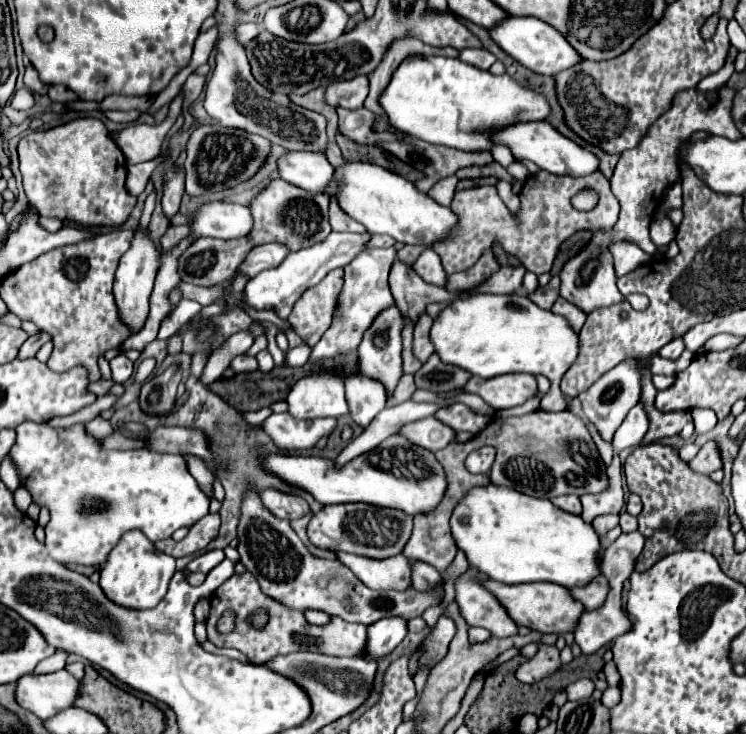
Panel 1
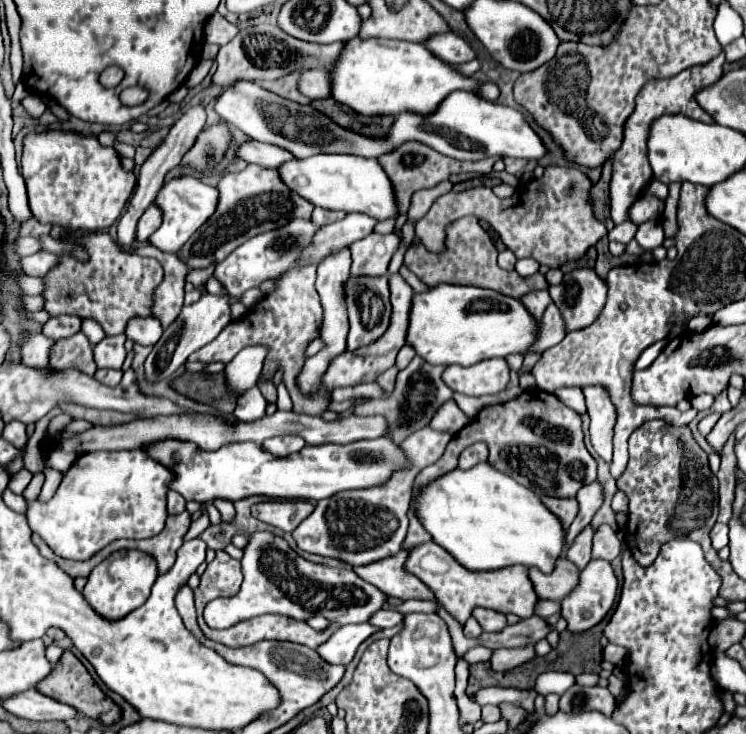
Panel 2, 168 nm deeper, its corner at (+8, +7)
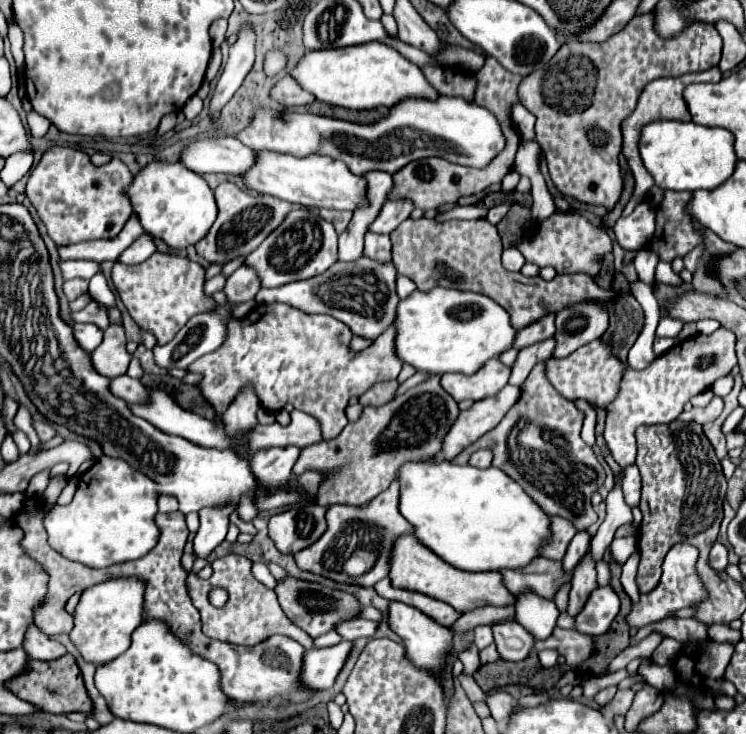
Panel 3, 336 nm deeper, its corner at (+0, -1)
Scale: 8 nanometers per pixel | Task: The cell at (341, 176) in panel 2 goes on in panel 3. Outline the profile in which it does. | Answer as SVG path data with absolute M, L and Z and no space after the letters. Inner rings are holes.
M258 150L256 162L248 172L242 174L246 190L258 194L270 194L274 198L314 208L332 208L332 210L356 210L368 206L366 202L366 182L362 176L352 174L340 160L332 160L320 154L308 154L296 158L290 154L276 154L272 150Z

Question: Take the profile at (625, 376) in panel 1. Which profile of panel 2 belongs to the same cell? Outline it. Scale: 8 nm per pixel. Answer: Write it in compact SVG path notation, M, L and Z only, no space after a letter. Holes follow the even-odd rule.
M584 386L582 394L586 398L586 408L590 416L590 440L594 450L606 462L612 460L612 436L616 424L616 406L608 394L606 386Z

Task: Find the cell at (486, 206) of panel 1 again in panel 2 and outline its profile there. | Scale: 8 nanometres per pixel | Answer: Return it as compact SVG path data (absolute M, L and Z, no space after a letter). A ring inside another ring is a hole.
M546 166L542 178L532 178L532 180L524 182L522 186L516 188L516 194L512 198L498 198L492 192L492 188L488 188L488 186L478 186L478 188L464 190L464 192L448 192L444 196L440 196L432 204L430 212L416 224L416 236L422 240L426 250L442 254L442 250L446 248L446 226L456 222L458 218L476 216L476 218L490 222L490 226L498 232L500 240L516 254L516 258L534 258L538 264L546 264L548 268L558 268L560 264L564 264L568 260L580 258L590 246L594 246L606 234L606 226L594 214L590 190L592 190L592 182L590 182L588 174L582 172L580 168ZM570 184L576 184L574 192L568 190Z

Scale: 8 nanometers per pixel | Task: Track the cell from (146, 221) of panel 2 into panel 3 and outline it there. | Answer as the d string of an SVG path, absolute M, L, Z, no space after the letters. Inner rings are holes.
M144 234L144 236L140 236L130 248L126 248L126 250L120 254L118 262L124 262L124 264L140 264L140 262L144 262L146 258L150 258L154 252L156 252L156 246L154 246L152 238L150 238L148 234Z

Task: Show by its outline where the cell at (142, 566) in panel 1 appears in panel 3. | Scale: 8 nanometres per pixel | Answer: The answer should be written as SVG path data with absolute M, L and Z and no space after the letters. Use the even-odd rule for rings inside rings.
M136 578L108 580L84 590L74 612L74 628L68 634L82 658L94 666L100 666L126 652L132 632L142 624L142 604L144 582Z

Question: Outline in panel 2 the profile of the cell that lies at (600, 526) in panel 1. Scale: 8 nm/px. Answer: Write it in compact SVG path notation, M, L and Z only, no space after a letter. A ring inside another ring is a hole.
M588 524L572 542L572 546L566 550L566 558L578 566L578 570L584 570L584 566L592 558L592 536L594 528Z

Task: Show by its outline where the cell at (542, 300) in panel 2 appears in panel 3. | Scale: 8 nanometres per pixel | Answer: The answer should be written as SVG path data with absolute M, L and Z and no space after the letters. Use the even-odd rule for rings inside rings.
M546 314L542 316L538 322L522 328L518 334L516 334L516 342L512 344L512 348L516 350L522 350L526 346L532 346L536 342L542 342L546 338L552 338L556 332L554 328L554 314Z

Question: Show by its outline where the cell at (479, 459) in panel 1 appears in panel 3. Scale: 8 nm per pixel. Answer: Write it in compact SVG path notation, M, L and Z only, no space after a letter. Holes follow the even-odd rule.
M476 450L476 452L470 456L470 466L488 468L490 464L492 464L492 452L490 452L490 450Z

